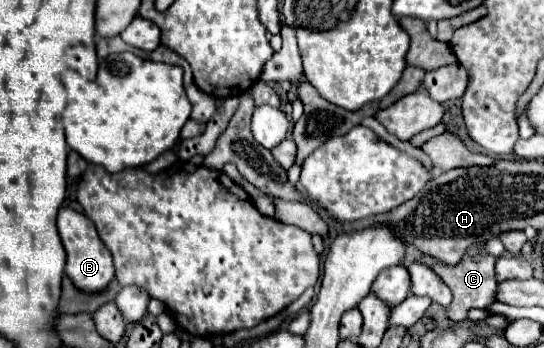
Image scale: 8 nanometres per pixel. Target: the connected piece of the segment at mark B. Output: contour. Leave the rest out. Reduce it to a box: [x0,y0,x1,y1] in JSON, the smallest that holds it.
[58,208,114,294]

